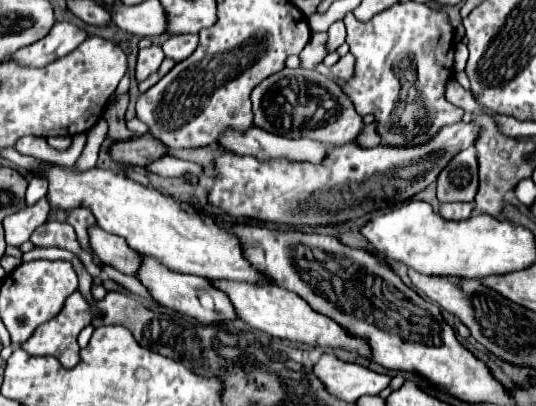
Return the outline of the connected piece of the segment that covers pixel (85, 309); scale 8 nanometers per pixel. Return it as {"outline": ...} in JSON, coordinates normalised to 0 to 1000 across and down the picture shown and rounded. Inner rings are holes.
{"outline":[[[142,714],[134,729],[123,734],[112,773],[104,773],[104,783],[82,793],[75,808],[67,808],[67,818],[45,842],[45,847],[34,847],[41,862],[49,862],[56,877],[75,877],[75,872],[93,872],[93,877],[104,877],[112,892],[119,892],[123,906],[134,906],[146,897],[146,823],[149,813],[157,813],[172,788],[172,764],[164,754],[164,744],[157,739],[157,729]]]}

